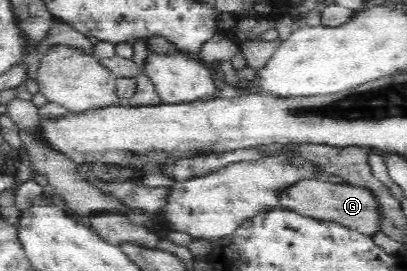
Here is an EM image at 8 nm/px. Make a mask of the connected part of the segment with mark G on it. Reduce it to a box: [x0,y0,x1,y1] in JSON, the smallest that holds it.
[281,178,384,236]

